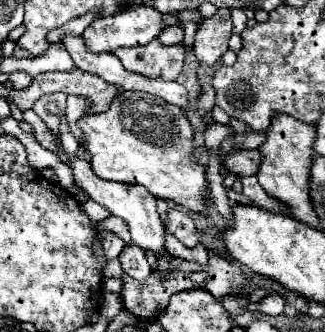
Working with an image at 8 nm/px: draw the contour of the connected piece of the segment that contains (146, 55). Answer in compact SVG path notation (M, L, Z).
M159 37L141 47L123 47L113 51L115 57L123 63L123 67L131 73L139 73L151 79L175 81L183 69L185 47L179 45L163 45Z

